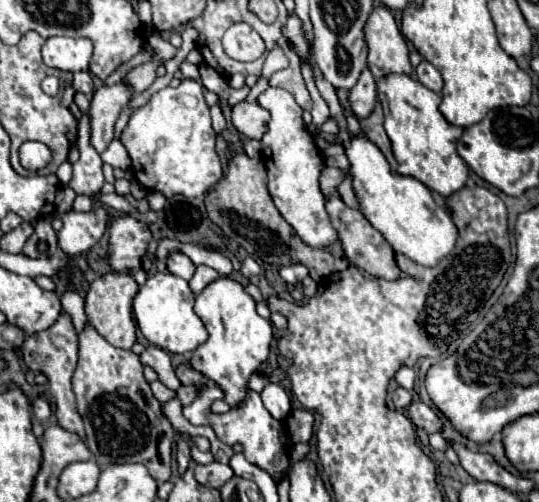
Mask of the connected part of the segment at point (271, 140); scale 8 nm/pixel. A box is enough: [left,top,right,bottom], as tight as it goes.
[257,88,339,248]

